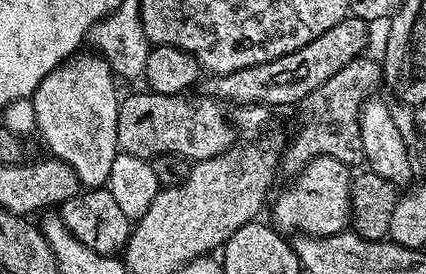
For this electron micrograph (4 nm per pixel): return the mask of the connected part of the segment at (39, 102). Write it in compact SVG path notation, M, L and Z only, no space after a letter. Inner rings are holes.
M80 53L47 74L46 78L39 82L39 86L36 87L29 100L33 108L37 130L46 146L51 150L50 155L71 166L78 183L86 189L104 187L108 183L111 165L120 151L118 146L120 99L115 88L115 74L103 56L90 53Z

